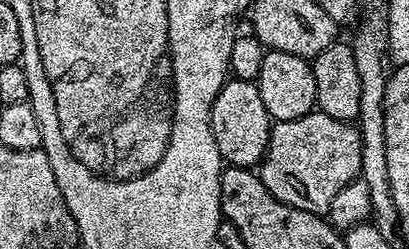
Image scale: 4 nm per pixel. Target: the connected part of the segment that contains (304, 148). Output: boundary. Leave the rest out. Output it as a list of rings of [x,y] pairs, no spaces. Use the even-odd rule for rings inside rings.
[[[312,111],[300,119],[274,121],[270,127],[270,142],[260,162],[260,176],[264,187],[280,203],[319,215],[329,214],[332,199],[348,187],[348,183],[359,180],[361,174],[361,135],[351,122],[332,119],[321,111]]]

